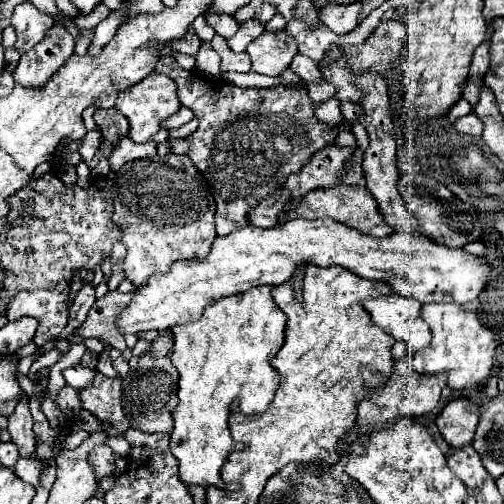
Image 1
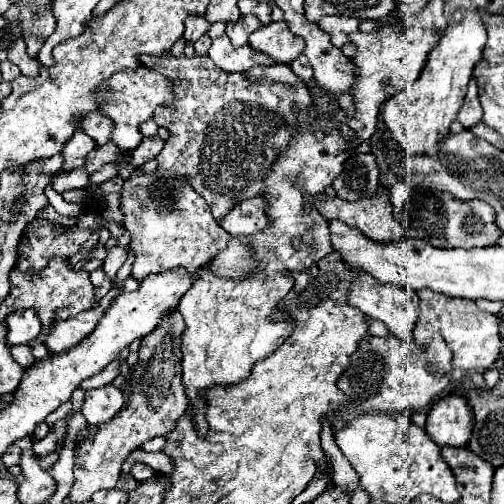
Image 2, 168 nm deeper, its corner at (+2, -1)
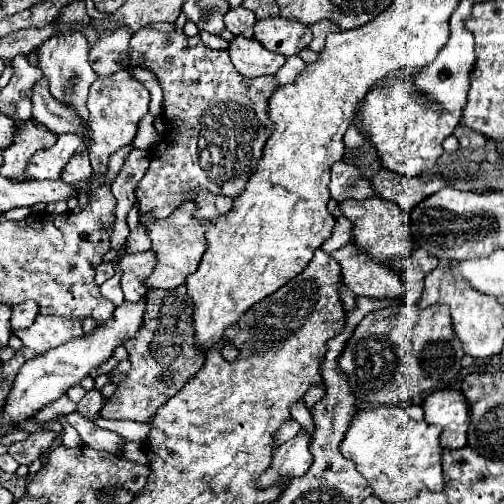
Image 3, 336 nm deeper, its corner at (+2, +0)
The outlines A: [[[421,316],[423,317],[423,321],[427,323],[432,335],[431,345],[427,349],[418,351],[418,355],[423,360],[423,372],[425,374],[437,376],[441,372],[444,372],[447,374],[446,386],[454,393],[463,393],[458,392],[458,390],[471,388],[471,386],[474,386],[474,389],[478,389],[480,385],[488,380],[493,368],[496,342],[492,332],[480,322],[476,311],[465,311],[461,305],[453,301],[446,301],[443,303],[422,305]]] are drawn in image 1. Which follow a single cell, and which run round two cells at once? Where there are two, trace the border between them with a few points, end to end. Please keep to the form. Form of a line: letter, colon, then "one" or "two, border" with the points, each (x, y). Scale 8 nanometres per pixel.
A: one

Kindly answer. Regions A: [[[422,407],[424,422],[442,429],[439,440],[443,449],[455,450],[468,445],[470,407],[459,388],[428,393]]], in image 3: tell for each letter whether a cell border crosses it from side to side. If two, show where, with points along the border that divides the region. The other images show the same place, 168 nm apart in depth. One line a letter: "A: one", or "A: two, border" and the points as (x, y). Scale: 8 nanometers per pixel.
A: one

